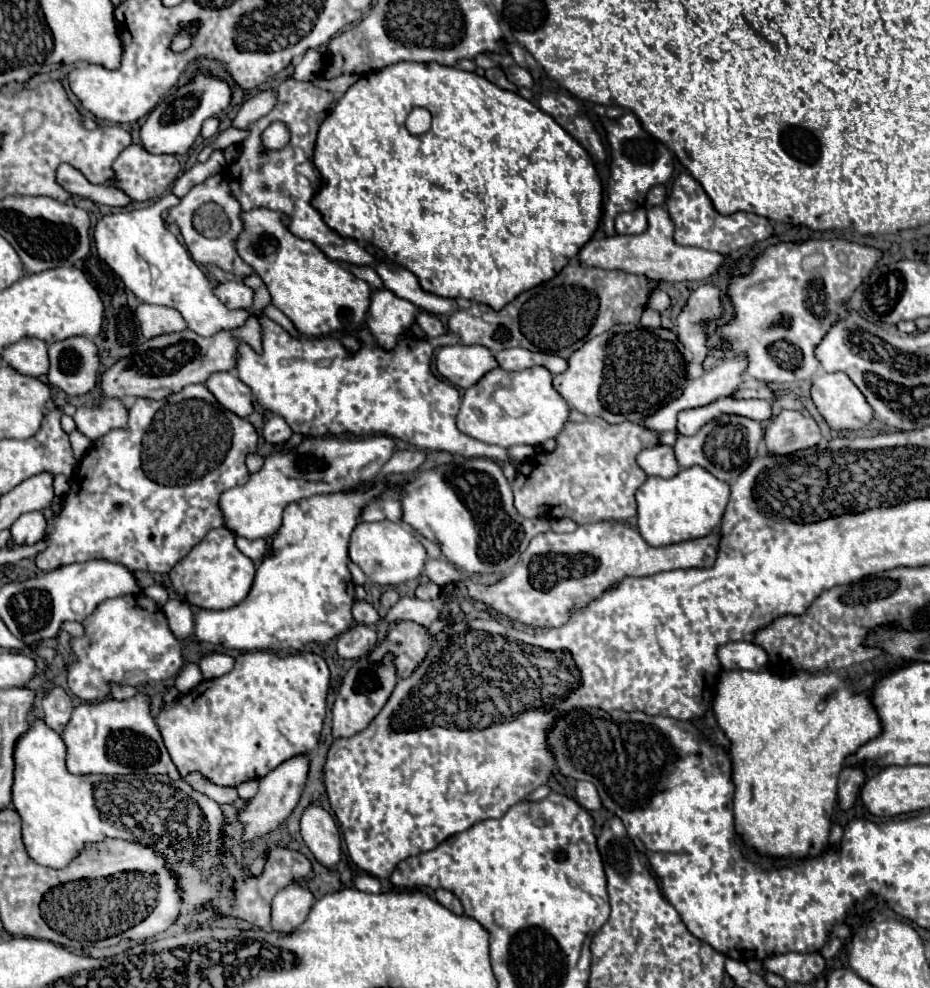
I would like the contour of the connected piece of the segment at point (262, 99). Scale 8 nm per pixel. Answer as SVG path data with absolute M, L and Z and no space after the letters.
M260 92L254 98L250 98L240 112L236 114L232 126L234 128L248 128L250 124L254 124L254 120L260 120L262 116L266 116L266 112L270 112L276 104L276 94L274 92Z

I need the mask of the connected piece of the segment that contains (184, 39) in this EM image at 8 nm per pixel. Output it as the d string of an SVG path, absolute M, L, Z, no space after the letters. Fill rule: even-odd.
M192 22L192 24L186 24L178 30L178 34L174 36L174 40L170 42L170 50L172 52L184 52L186 48L190 48L190 44L194 42L194 36L200 28L200 22Z

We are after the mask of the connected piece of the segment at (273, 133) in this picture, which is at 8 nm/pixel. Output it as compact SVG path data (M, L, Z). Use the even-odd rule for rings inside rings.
M272 122L262 134L266 148L282 148L282 146L286 146L288 138L290 138L290 134L282 122Z

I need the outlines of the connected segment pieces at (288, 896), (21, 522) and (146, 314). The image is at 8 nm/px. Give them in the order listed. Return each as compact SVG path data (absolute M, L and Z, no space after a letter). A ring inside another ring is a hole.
M290 884L274 896L272 902L272 930L290 934L302 920L306 920L314 904L312 892L304 884Z
M28 512L22 514L10 528L12 542L16 546L32 546L42 540L46 528L46 520L42 512Z
M140 304L136 308L136 316L140 320L140 330L144 338L164 336L172 332L184 332L188 326L182 320L182 314L174 308L154 306L154 304Z

